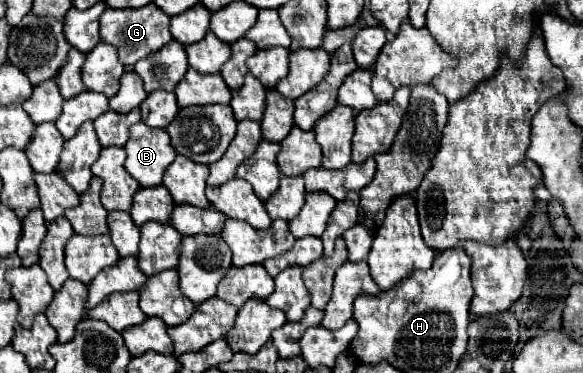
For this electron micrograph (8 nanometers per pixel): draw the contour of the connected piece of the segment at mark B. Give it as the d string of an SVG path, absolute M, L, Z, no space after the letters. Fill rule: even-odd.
M142 122L132 126L126 150L126 170L142 188L160 186L164 172L178 156L170 144L170 136L162 128L150 128Z

